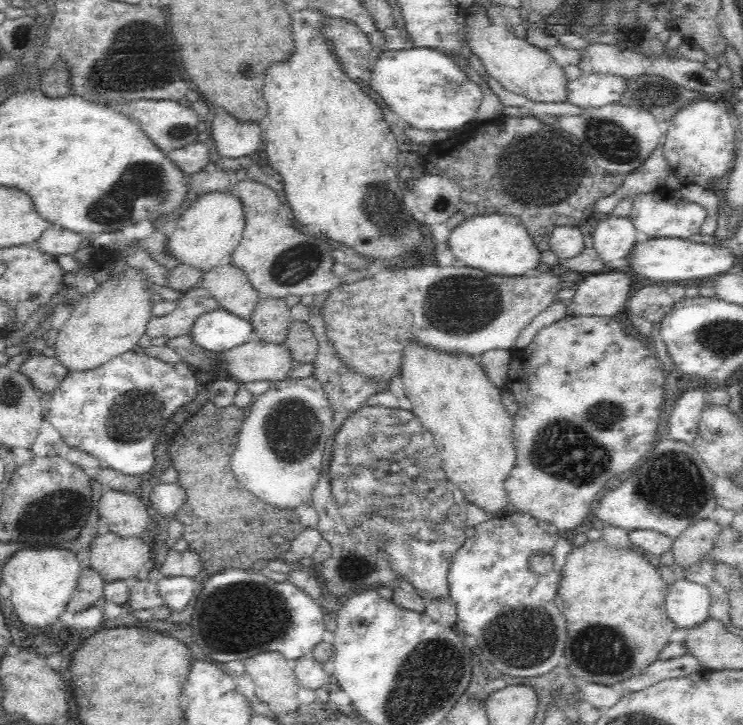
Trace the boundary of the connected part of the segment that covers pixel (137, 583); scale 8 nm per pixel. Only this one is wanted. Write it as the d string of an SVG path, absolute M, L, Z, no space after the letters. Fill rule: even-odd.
M152 568L144 580L134 577L131 583L128 604L133 609L155 610L166 605L164 597L159 593L158 582L162 578L160 568Z

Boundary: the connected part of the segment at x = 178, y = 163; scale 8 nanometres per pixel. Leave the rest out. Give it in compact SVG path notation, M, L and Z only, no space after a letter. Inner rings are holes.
M198 142L177 151L171 151L167 157L182 175L195 179L210 164L210 152L208 146Z

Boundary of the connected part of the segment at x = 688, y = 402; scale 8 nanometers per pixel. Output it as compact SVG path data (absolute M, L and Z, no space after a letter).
M703 389L689 390L679 396L674 410L663 426L663 430L669 433L669 438L675 441L692 445L698 439L698 420L700 418L700 406L704 404Z

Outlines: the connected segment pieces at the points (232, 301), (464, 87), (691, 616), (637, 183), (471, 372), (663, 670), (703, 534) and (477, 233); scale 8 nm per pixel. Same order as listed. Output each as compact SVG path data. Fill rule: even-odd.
M230 259L210 268L202 276L199 286L221 303L221 307L244 318L250 318L256 304L262 300L254 288L246 269L233 264Z
M426 47L384 51L374 57L372 68L370 86L400 116L401 124L435 131L462 128L476 121L484 92L446 53Z
M686 577L669 585L665 605L667 615L680 630L694 631L710 619L710 595L700 583Z
M658 150L646 160L645 164L628 176L623 177L622 184L615 190L622 200L634 200L638 194L656 192L662 184L666 184L666 178L671 173L669 164Z
M414 338L414 340L407 340L406 344L404 344L404 348L401 350L398 364L398 375L401 378L406 398L410 400L412 406L411 412L414 414L414 417L418 419L418 422L420 422L427 431L431 432L432 444L436 447L437 453L441 458L441 469L446 473L446 476L448 476L450 481L457 485L459 489L462 489L462 492L466 495L466 499L501 516L503 515L504 505L508 502L506 493L503 489L503 480L507 475L507 472L512 468L515 459L514 447L511 443L511 428L513 424L511 423L511 416L501 402L503 390L499 389L494 383L492 383L492 381L490 381L488 375L486 375L484 365L476 362L474 355L475 354L462 349L452 351L450 349L437 348L432 344L425 344L425 342L418 341L417 338Z
M689 651L684 656L658 659L656 662L650 664L648 670L642 676L636 676L636 678L626 680L623 684L625 684L630 692L650 686L662 679L691 675L702 670L703 668L696 655L692 651Z
M712 517L697 520L686 528L678 538L674 539L673 556L675 563L687 569L694 562L710 552L721 525L714 522Z
M474 216L451 230L447 247L451 248L457 264L483 270L486 274L518 277L543 269L542 251L534 244L526 225L513 216Z

